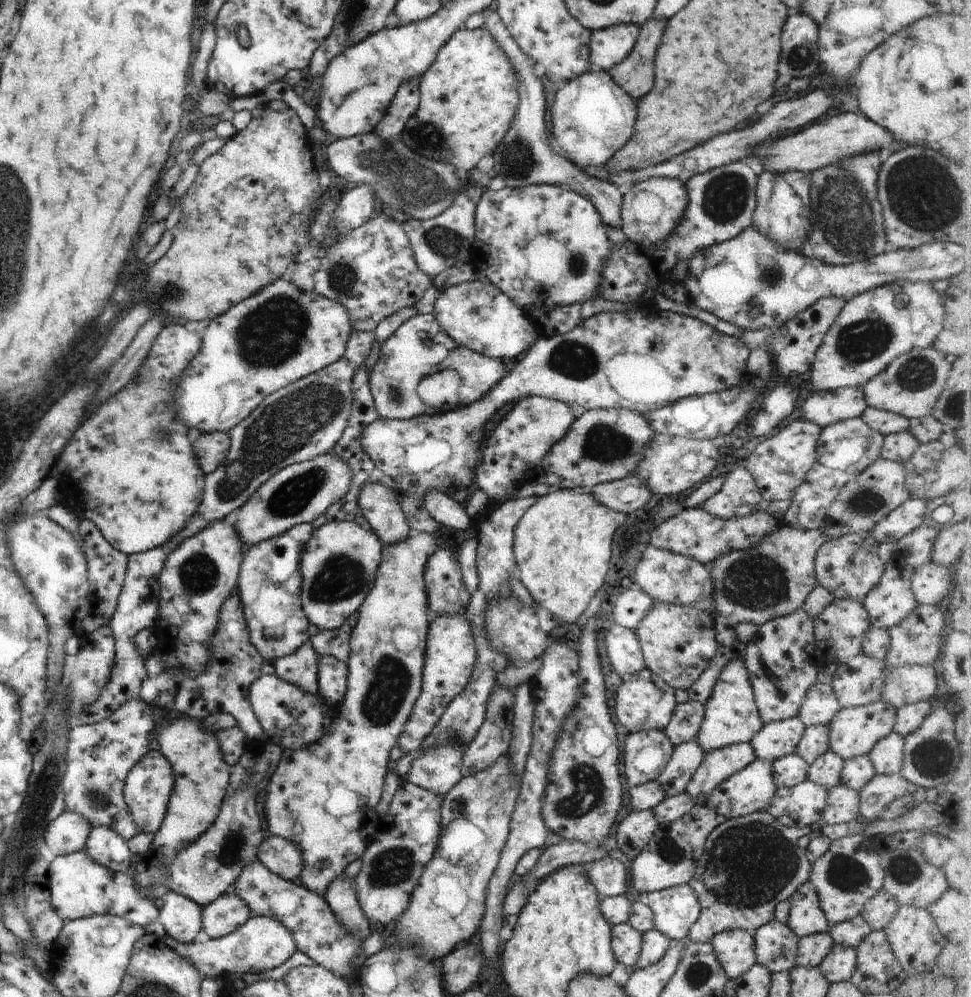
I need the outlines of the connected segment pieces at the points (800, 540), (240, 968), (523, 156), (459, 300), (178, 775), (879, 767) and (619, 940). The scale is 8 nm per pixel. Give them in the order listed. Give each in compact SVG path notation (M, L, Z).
M781 521L756 546L722 554L710 564L714 580L714 623L727 629L742 623L761 626L803 608L805 599L819 584L815 574L816 554L830 540L821 529L800 530Z
M251 916L242 926L239 926L232 934L219 939L210 939L200 937L192 943L181 943L174 940L166 934L163 939L170 950L173 950L180 958L186 962L192 963L194 968L201 974L202 978L211 978L222 980L223 976L230 974L230 976L238 976L240 974L250 974L266 972L272 970L281 964L284 964L288 958L298 949L294 937L290 934L286 927L278 922L275 918L270 917L254 917Z
M494 7L484 11L487 12L487 17L483 27L489 30L492 38L510 59L517 74L517 93L519 96L516 118L514 118L508 132L505 134L506 138L502 138L492 154L494 165L490 171L491 176L500 176L504 180L505 186L513 189L546 183L574 191L576 194L586 197L594 205L604 225L621 229L621 206L625 191L610 181L604 181L586 174L574 162L564 159L558 154L558 151L554 151L552 145L550 145L550 134L546 131L544 90L542 90L540 80L532 74L536 63L520 50Z
M478 279L440 290L432 316L460 346L506 363L522 356L540 337L524 310L517 307L497 286Z
M166 717L154 731L157 732L159 751L173 768L175 781L165 817L154 833L148 851L157 852L158 862L172 862L176 852L186 848L215 823L222 801L230 792L230 766L224 762L215 733L202 727L200 720L192 722L186 718Z
M896 731L878 740L867 754L872 761L876 774L899 774L903 765L903 748L905 740Z
M628 923L613 925L612 948L617 962L634 968L642 952L642 934Z

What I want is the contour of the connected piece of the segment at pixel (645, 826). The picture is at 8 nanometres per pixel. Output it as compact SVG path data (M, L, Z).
M632 810L616 830L617 847L633 861L646 848L658 826L652 810Z

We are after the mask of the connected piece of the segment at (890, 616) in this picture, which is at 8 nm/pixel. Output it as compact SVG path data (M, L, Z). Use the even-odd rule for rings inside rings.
M892 558L886 562L879 584L862 600L871 627L891 630L904 618L908 618L917 606L912 593L914 567L904 564L904 560Z

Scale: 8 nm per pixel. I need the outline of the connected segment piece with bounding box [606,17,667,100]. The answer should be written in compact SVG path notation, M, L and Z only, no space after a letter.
M666 19L647 20L639 27L639 39L630 54L618 66L606 71L634 100L646 96L654 86L654 58L666 27Z

